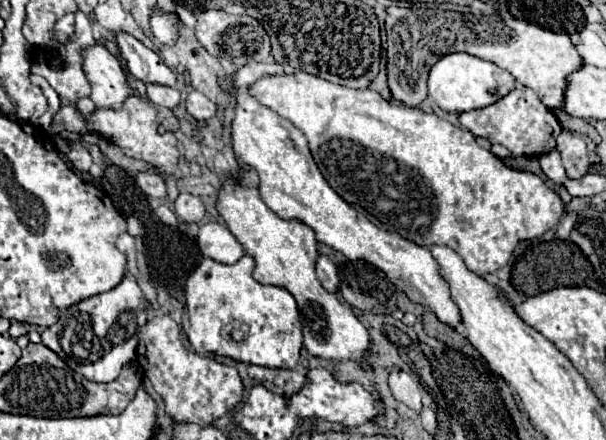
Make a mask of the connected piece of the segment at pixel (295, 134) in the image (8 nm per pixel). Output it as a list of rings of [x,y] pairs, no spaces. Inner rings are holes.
[[[249,63],[231,77],[237,91],[237,111],[231,123],[233,151],[245,165],[255,167],[255,171],[259,173],[259,195],[265,205],[281,219],[299,219],[307,223],[317,233],[317,241],[337,249],[347,259],[363,259],[385,271],[385,275],[399,289],[403,289],[413,303],[427,305],[439,321],[457,327],[459,309],[451,301],[449,285],[441,279],[437,261],[431,257],[429,249],[415,245],[405,237],[399,237],[399,233],[377,227],[363,213],[343,201],[317,169],[309,153],[305,135],[289,121],[277,117],[277,113],[273,113],[271,109],[259,105],[247,93],[247,87],[251,83],[273,73],[285,73],[285,67],[279,63]]]

